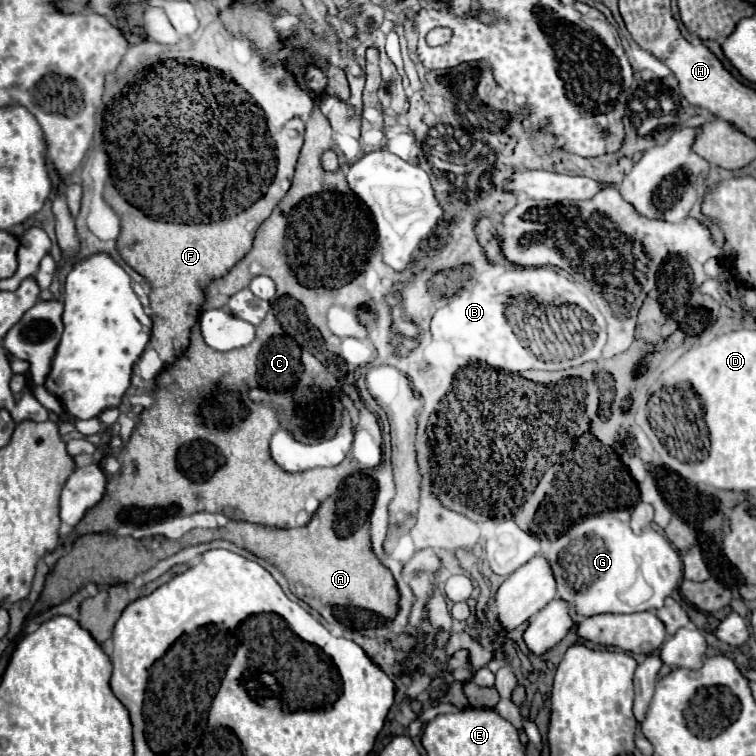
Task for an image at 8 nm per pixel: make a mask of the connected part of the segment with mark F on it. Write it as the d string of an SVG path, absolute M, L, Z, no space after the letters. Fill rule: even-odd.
M290 119L282 131L274 137L278 149L278 169L272 185L250 209L242 211L232 219L222 219L210 225L186 225L186 223L162 223L148 219L142 211L128 205L126 201L116 203L116 211L122 219L122 231L118 237L118 251L122 259L144 275L152 287L152 337L150 347L158 351L164 365L172 365L182 357L190 345L190 329L198 323L198 315L206 301L204 288L214 279L224 277L250 249L256 229L270 217L272 209L286 195L292 185L296 159L304 143L304 121ZM128 243L134 243L134 249L128 249Z

